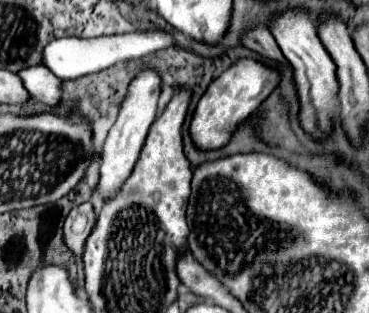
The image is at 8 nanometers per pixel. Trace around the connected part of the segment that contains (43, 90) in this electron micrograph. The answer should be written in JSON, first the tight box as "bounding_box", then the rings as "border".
{"bounding_box":[18,65,62,107],"border":[[[32,65],[32,67],[24,67],[20,69],[18,77],[24,81],[24,87],[28,89],[28,93],[36,99],[42,101],[50,107],[58,105],[60,101],[60,85],[62,81],[58,77],[54,77],[44,65]]]}

